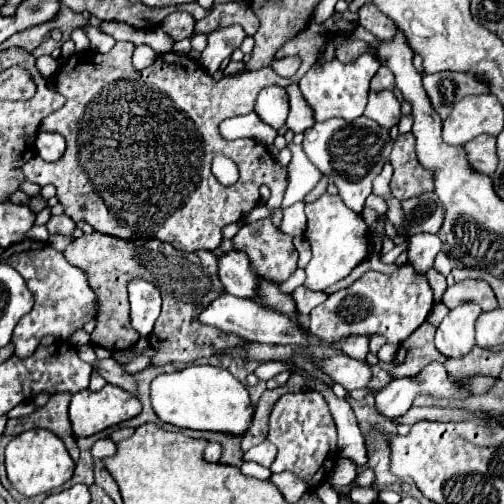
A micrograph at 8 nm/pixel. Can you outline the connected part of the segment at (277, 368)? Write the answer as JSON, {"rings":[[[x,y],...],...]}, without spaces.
{"rings":[[[270,360],[270,362],[262,362],[262,364],[254,370],[254,374],[256,374],[260,380],[270,380],[270,378],[274,378],[276,374],[280,374],[280,372],[284,372],[284,370],[290,370],[290,372],[292,372],[290,366],[278,362],[278,360]]]}

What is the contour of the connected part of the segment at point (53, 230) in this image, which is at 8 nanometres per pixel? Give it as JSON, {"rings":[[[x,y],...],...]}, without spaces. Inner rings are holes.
{"rings":[[[52,216],[48,222],[46,222],[46,230],[50,232],[50,234],[66,234],[66,236],[70,236],[72,234],[72,230],[76,228],[76,224],[68,218],[68,216]]]}

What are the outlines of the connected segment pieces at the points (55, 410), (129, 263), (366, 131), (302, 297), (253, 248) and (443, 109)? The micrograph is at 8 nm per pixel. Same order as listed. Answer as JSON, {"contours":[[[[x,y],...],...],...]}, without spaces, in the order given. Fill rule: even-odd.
{"contours":[[[[54,394],[50,396],[48,404],[42,406],[38,412],[24,418],[8,420],[6,434],[18,436],[20,432],[26,432],[30,428],[48,428],[64,440],[70,456],[78,460],[78,446],[76,438],[72,436],[72,426],[68,420],[68,404],[70,404],[70,394]]],[[[84,234],[78,240],[72,240],[64,250],[66,260],[72,266],[82,268],[90,280],[90,288],[96,292],[98,314],[96,328],[90,334],[92,346],[102,346],[110,352],[128,350],[140,338],[138,332],[130,326],[128,318],[128,292],[126,286],[134,276],[150,280],[162,292],[161,312],[156,320],[156,328],[152,330],[148,342],[150,348],[156,350],[156,356],[150,360],[152,366],[166,366],[178,362],[194,362],[198,358],[208,358],[226,348],[236,348],[246,344],[244,338],[234,334],[224,334],[218,328],[200,324],[200,312],[216,298],[224,294],[224,286],[216,276],[216,260],[218,256],[208,250],[198,252],[180,252],[168,242],[160,240],[120,240],[106,234]],[[190,300],[190,302],[184,302]],[[196,300],[196,306],[194,306]],[[194,314],[198,324],[194,322]]],[[[366,116],[358,120],[346,122],[340,118],[332,118],[326,122],[316,122],[312,128],[304,132],[302,148],[308,160],[338,186],[338,196],[344,200],[352,212],[362,212],[364,200],[372,194],[372,180],[382,170],[384,162],[392,152],[392,138],[388,130],[380,128]]],[[[300,286],[300,288],[296,288],[296,292],[292,294],[292,298],[296,302],[296,312],[302,318],[306,318],[312,308],[316,308],[318,304],[322,304],[326,300],[326,294],[324,292],[312,292],[312,290]]],[[[264,218],[264,220],[258,220],[258,222],[252,222],[252,224],[244,224],[240,228],[240,232],[232,238],[234,240],[234,246],[236,250],[244,250],[250,260],[252,260],[252,266],[256,268],[256,272],[264,278],[264,280],[270,280],[270,282],[284,282],[290,274],[294,274],[296,270],[296,262],[298,262],[298,252],[290,240],[290,236],[286,236],[284,232],[280,232],[270,218]]],[[[436,72],[422,78],[422,86],[430,98],[432,108],[442,120],[448,118],[454,104],[468,94],[486,94],[488,88],[472,74],[464,72]]]]}

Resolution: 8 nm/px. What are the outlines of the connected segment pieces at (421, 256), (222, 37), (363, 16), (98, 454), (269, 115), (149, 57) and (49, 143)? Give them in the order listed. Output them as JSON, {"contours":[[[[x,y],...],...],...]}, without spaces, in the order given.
{"contours":[[[[414,234],[410,236],[408,262],[418,276],[426,276],[434,268],[434,258],[442,250],[442,240],[436,234]]],[[[232,24],[232,26],[226,26],[226,28],[218,28],[214,32],[208,32],[206,38],[208,38],[208,46],[202,52],[200,66],[208,74],[214,74],[220,68],[220,62],[224,58],[228,58],[232,54],[232,50],[242,44],[246,34],[240,26]]],[[[374,2],[364,4],[364,6],[358,10],[358,16],[360,16],[358,24],[364,26],[366,30],[370,30],[378,40],[390,40],[392,34],[396,32],[396,24],[394,24],[388,16],[384,16],[384,14],[376,8]]],[[[102,438],[92,446],[92,456],[94,458],[110,458],[116,454],[116,444],[110,438]]],[[[268,86],[264,88],[258,98],[256,98],[256,106],[254,112],[272,128],[280,128],[286,124],[286,116],[288,116],[288,94],[282,86]]],[[[140,46],[140,48],[134,50],[132,66],[134,66],[136,70],[144,70],[144,68],[150,66],[154,60],[156,60],[156,52],[154,52],[150,46]]],[[[38,132],[36,138],[36,152],[42,160],[48,162],[56,162],[58,158],[62,158],[66,150],[66,142],[60,134],[50,134],[50,132]]]]}

